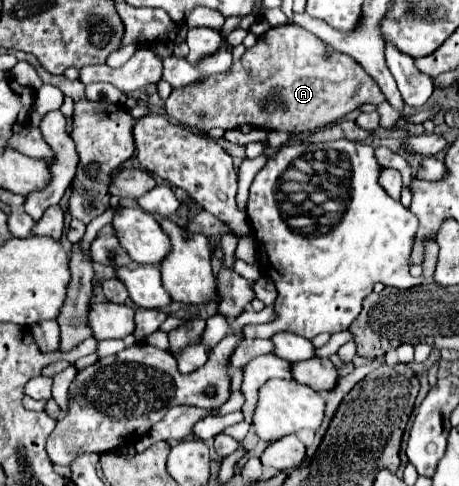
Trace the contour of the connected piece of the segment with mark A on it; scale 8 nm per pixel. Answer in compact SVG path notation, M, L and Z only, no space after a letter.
M287 23L281 27L271 27L265 35L257 39L253 47L245 51L245 55L233 63L233 69L225 71L225 75L211 75L205 83L191 83L189 87L173 89L165 101L165 111L175 121L187 127L195 127L199 131L207 131L211 127L221 129L237 129L245 123L267 129L267 131L285 131L289 135L301 133L315 133L321 127L345 117L347 113L359 109L365 103L375 103L380 114L380 126L383 128L395 127L400 115L386 102L381 95L381 89L373 81L365 69L345 53L327 53L327 45L315 37L313 33L305 31L295 23Z

